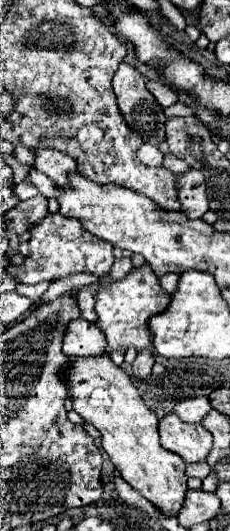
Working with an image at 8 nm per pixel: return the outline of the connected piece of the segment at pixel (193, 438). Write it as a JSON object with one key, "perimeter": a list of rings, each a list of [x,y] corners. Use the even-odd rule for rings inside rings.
{"perimeter":[[[168,414],[160,420],[160,442],[190,464],[206,460],[212,448],[212,434],[202,424],[186,424],[176,414]]]}

